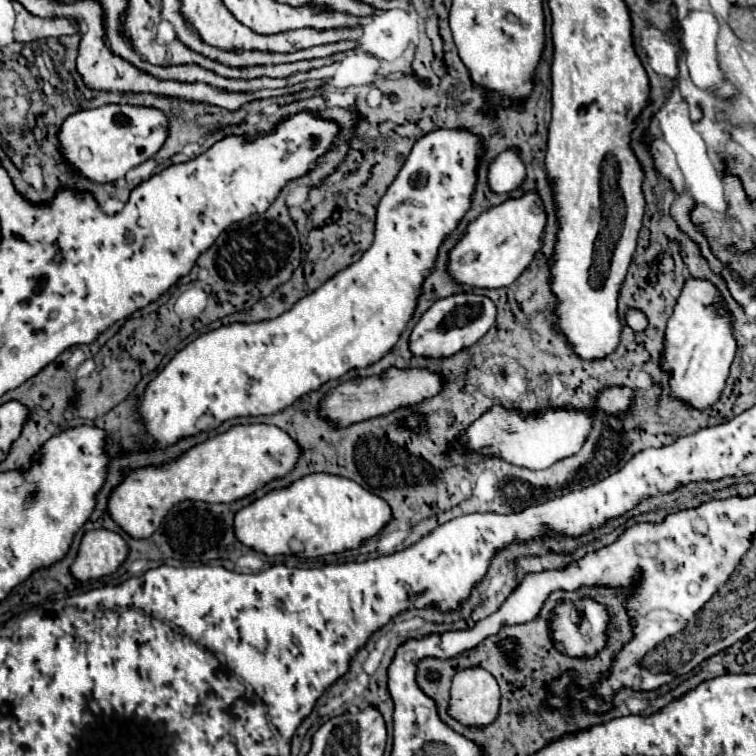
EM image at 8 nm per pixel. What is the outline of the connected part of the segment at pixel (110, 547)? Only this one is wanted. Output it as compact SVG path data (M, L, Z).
M89 530L85 532L77 556L71 564L71 576L75 580L93 580L113 574L127 558L127 544L117 532Z

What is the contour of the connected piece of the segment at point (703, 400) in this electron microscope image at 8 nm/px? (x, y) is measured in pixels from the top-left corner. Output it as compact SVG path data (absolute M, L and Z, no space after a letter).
M689 278L667 322L661 368L671 374L671 394L695 408L711 408L725 388L729 366L737 350L733 316L723 306L723 296L711 280Z

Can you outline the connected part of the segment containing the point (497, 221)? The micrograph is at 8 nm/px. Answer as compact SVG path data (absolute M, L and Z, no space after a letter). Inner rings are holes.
M525 192L483 212L469 224L463 240L449 252L449 272L459 284L501 288L513 284L543 246L547 212L537 192Z

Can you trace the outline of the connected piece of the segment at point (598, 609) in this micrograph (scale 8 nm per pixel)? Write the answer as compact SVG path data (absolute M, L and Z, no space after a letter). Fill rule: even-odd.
M581 598L581 600L561 600L551 610L551 640L553 646L571 658L595 658L607 642L607 626L611 618L605 608L605 604L593 600L593 598Z

